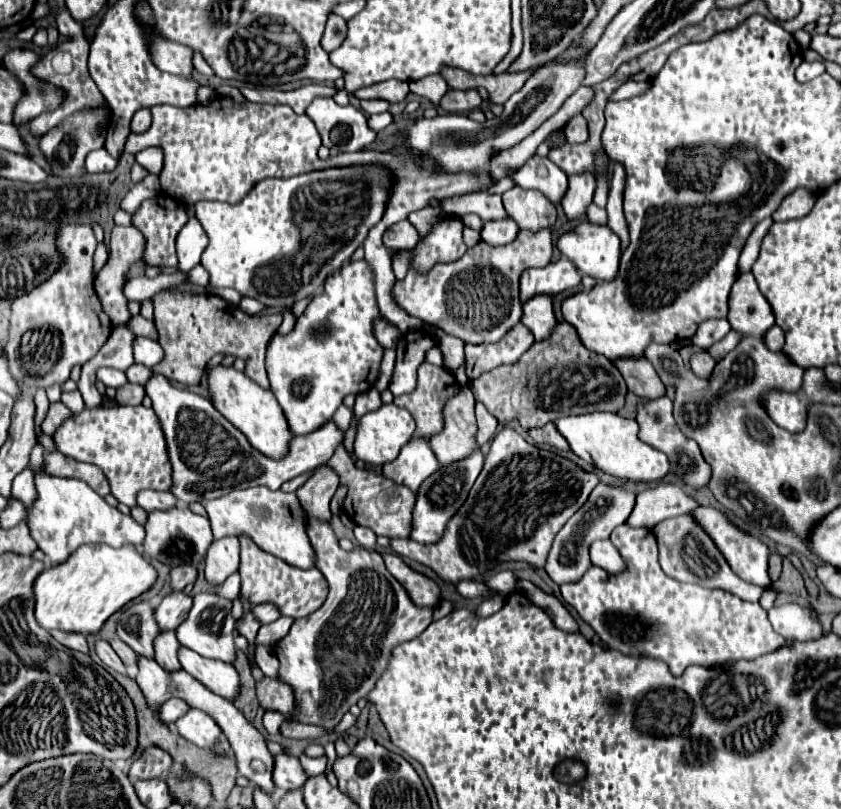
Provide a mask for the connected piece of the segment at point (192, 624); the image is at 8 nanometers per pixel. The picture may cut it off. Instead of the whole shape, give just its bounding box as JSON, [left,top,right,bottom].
[177,594,237,662]

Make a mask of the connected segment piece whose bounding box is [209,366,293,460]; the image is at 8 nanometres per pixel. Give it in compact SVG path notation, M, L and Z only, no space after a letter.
M217 366L209 374L209 394L217 410L235 426L239 428L253 448L257 448L261 454L281 460L289 452L289 444L293 440L293 434L289 430L287 418L275 400L271 390L263 390L259 384L249 380L243 372L237 372L235 368Z

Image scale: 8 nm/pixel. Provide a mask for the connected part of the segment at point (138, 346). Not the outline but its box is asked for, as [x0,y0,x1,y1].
[133,336,165,368]

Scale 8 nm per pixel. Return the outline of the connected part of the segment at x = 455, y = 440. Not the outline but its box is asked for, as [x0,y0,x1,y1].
[429,388,479,466]

